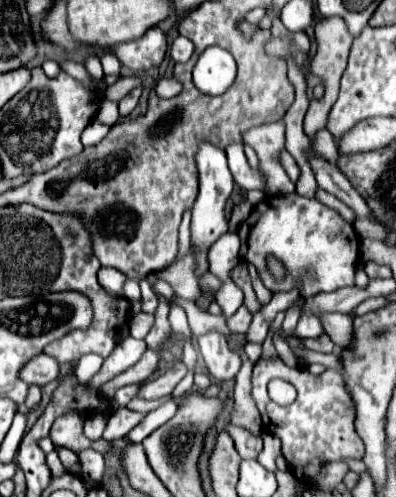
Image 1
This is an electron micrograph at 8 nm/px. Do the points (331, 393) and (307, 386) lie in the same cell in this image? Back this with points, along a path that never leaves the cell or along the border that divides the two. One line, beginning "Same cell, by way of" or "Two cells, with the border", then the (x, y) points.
Same cell, by way of (319, 392)

